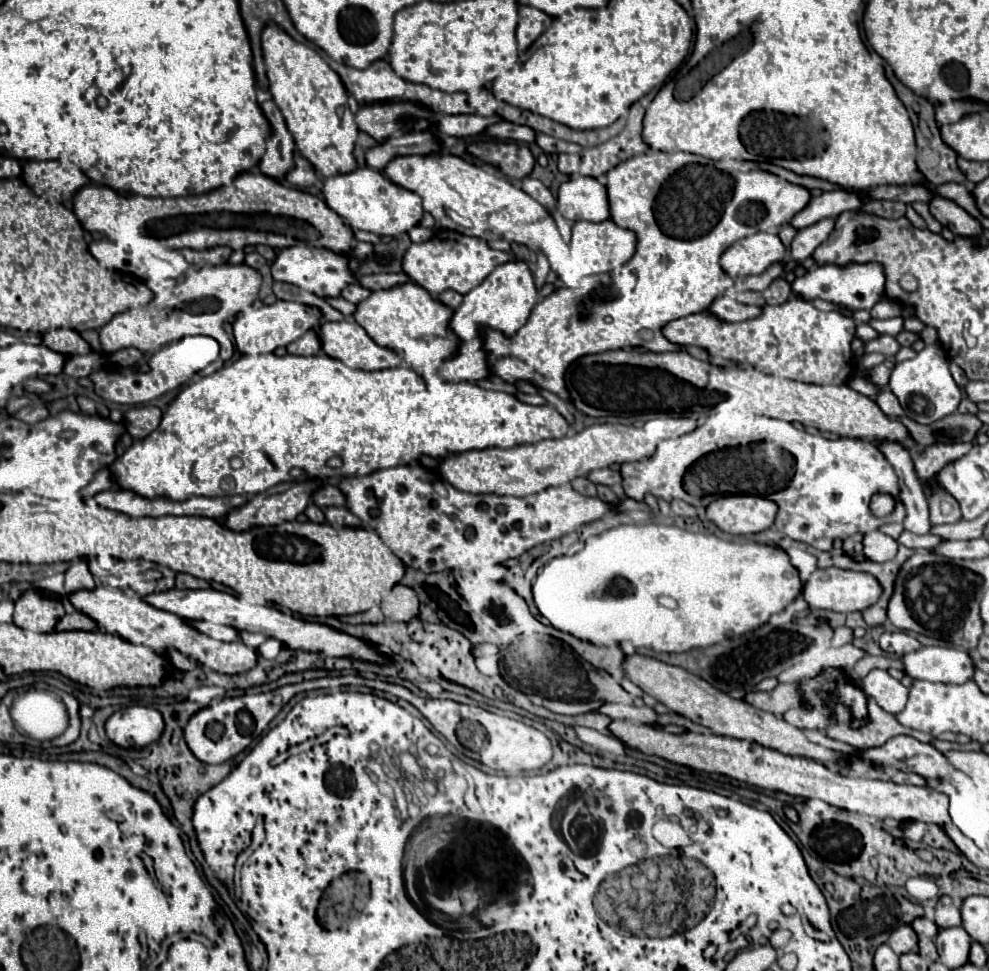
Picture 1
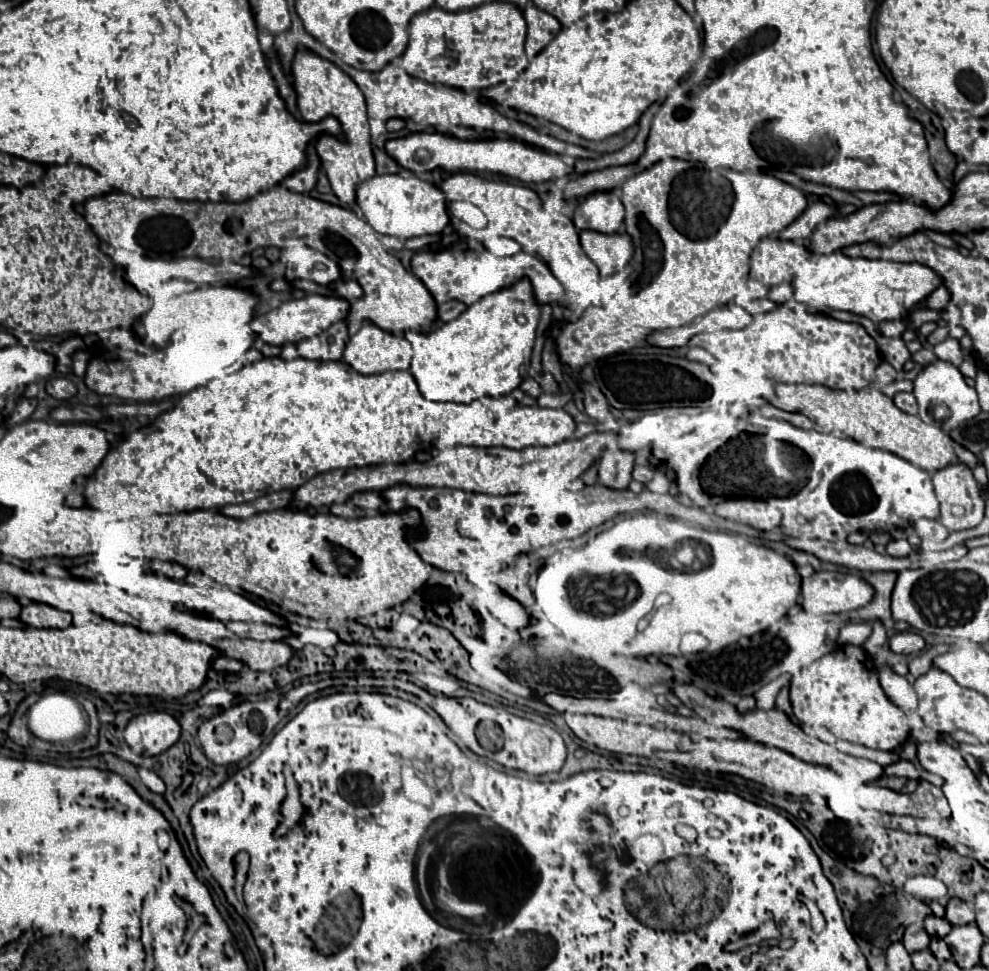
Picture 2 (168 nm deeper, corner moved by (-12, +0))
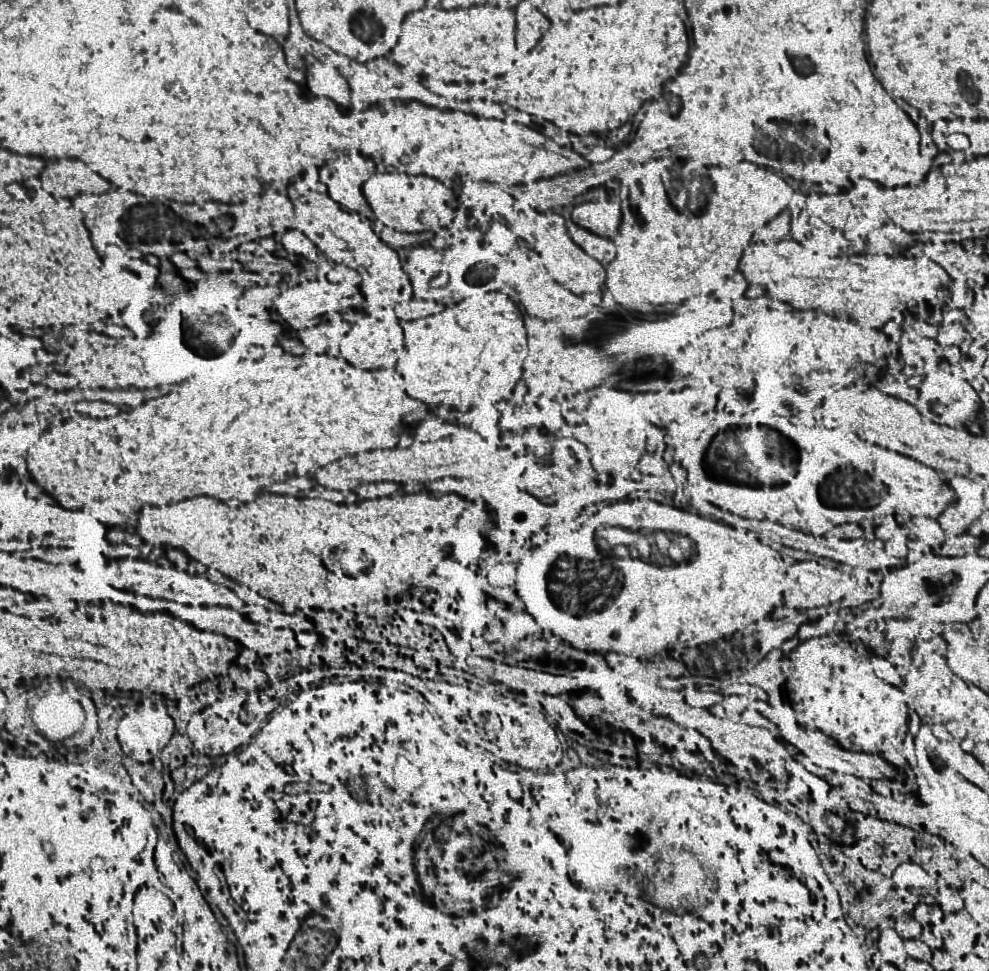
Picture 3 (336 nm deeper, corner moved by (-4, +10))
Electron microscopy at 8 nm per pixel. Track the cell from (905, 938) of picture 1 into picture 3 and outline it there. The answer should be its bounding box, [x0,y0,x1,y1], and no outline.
[896,916,922,940]

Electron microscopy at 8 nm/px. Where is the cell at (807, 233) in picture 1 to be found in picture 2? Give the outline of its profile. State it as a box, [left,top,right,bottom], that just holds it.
[768,284,792,304]

